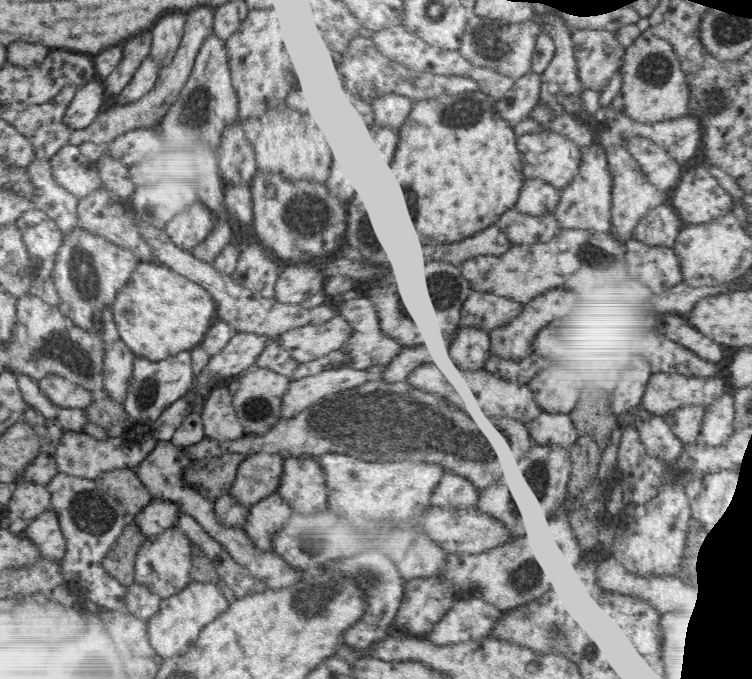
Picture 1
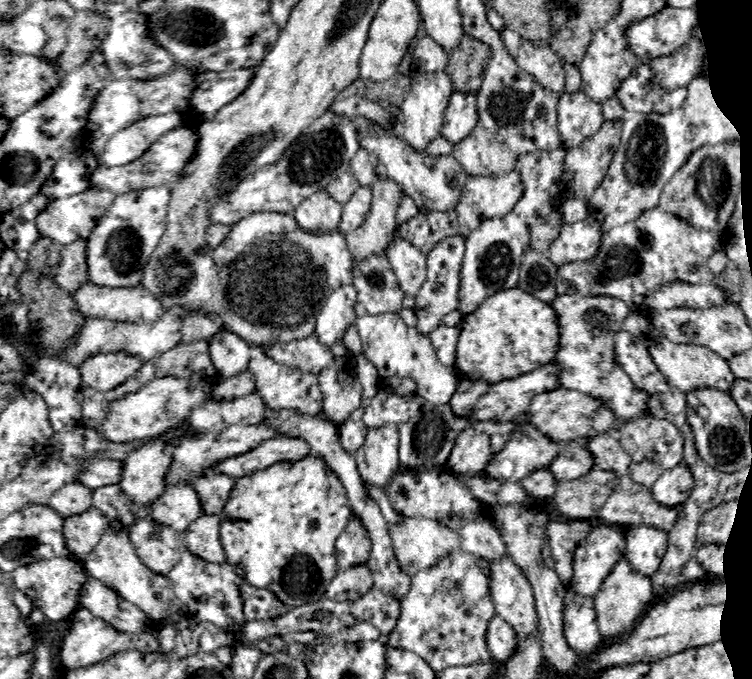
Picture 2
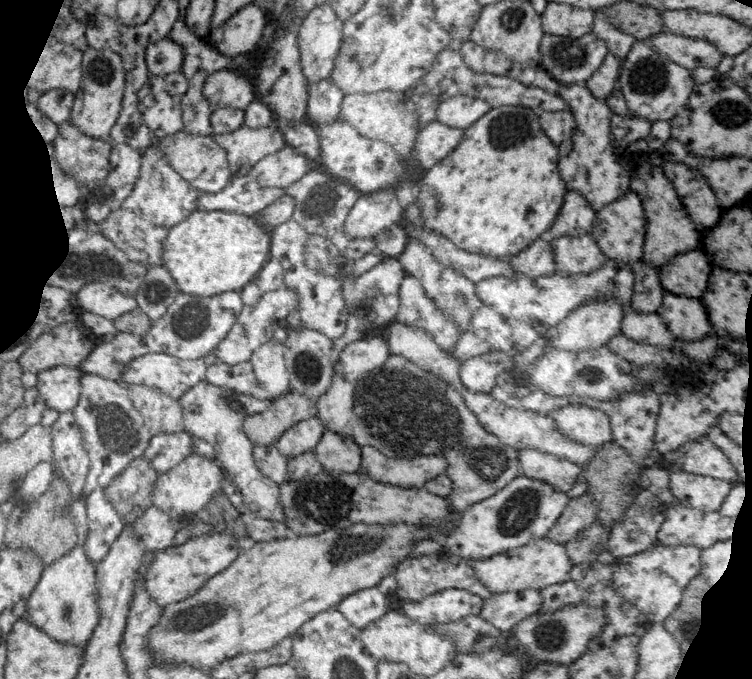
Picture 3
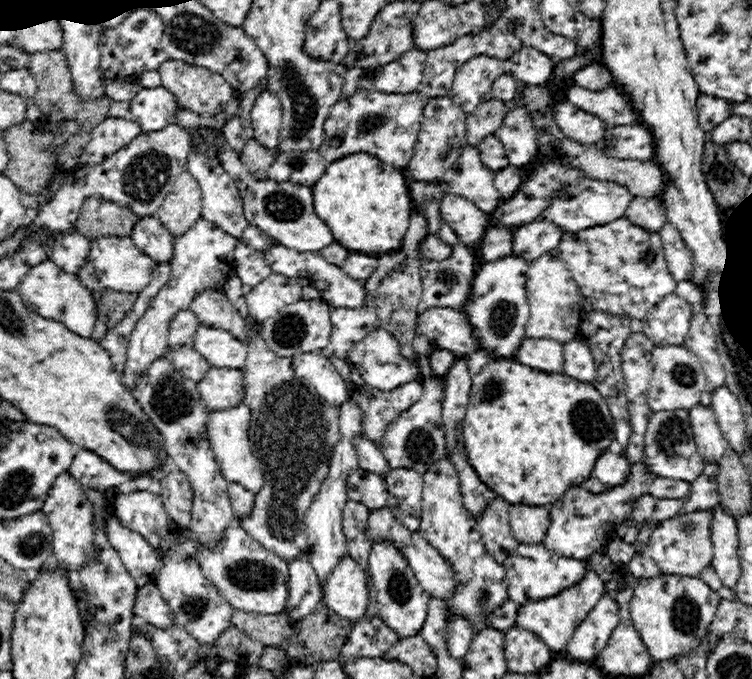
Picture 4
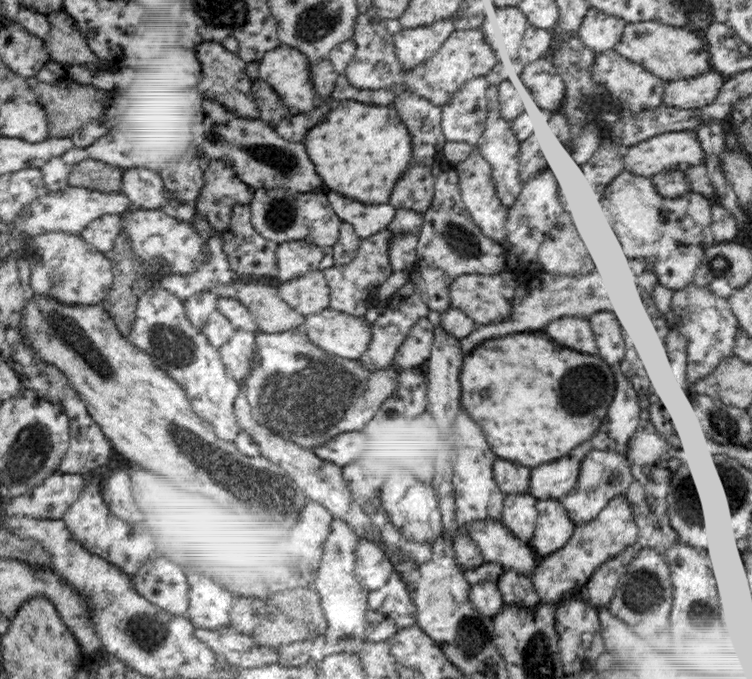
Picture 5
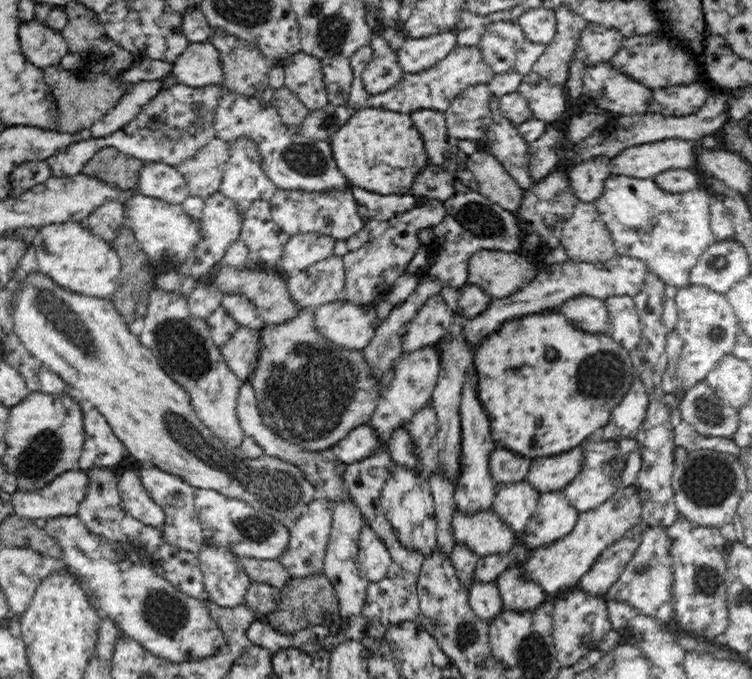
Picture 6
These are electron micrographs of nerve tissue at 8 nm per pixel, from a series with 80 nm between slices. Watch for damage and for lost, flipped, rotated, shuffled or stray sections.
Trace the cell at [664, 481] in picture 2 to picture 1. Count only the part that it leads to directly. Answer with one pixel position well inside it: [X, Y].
[85, 106]

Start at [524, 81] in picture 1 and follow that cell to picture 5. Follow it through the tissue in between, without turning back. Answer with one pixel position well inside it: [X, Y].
[622, 419]

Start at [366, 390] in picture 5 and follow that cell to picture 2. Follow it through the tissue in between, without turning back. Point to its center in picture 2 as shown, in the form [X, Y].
[273, 293]

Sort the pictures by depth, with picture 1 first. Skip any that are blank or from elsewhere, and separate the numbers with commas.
1, 4, 3, 2, 6, 5

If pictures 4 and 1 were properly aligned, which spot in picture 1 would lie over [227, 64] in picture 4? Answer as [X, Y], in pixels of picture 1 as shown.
[2, 425]

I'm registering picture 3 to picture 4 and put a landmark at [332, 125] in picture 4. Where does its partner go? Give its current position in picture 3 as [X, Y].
[136, 246]

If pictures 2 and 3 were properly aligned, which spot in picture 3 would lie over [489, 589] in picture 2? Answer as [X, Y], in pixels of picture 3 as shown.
[338, 51]

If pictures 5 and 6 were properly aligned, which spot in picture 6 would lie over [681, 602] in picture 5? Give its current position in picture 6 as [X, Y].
[686, 575]

